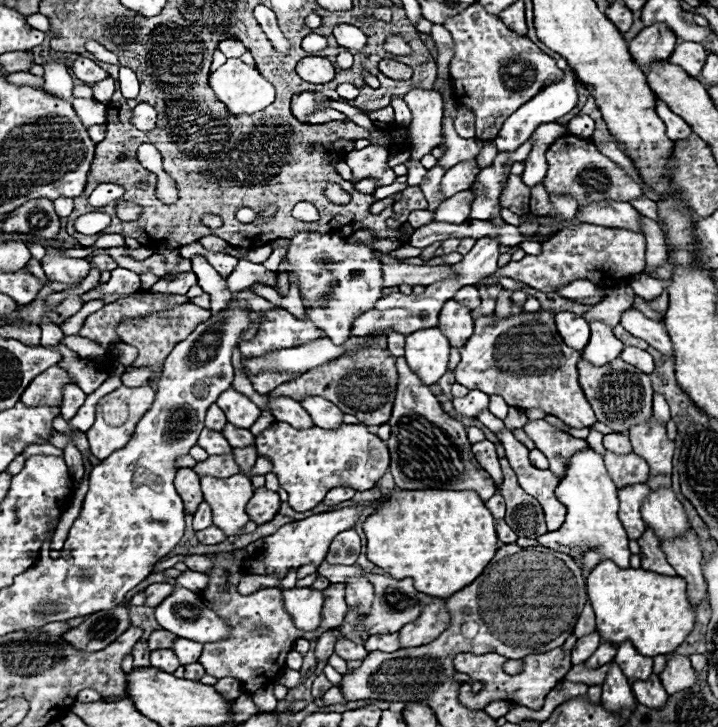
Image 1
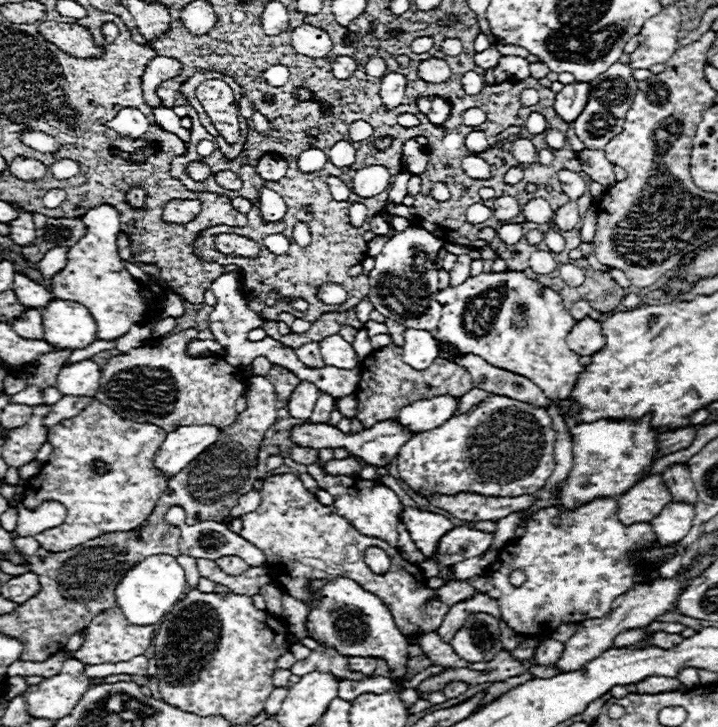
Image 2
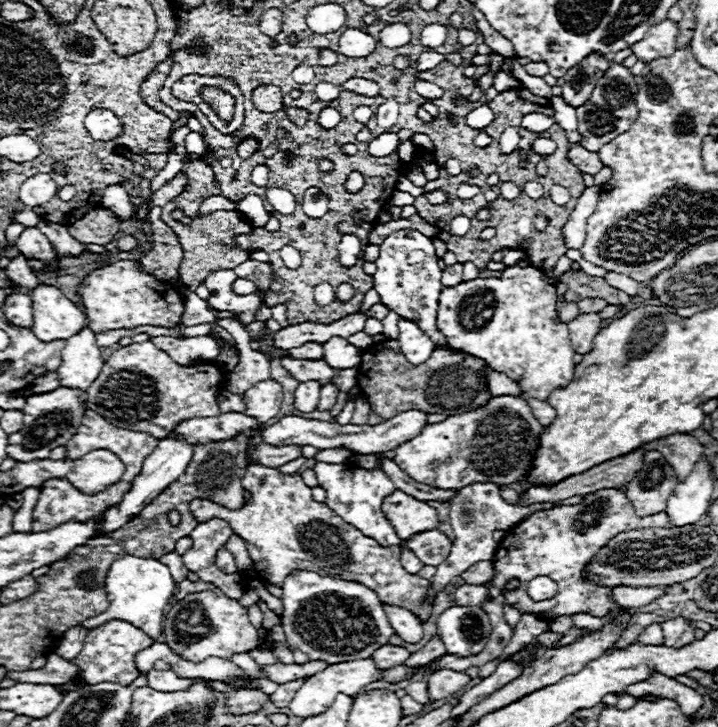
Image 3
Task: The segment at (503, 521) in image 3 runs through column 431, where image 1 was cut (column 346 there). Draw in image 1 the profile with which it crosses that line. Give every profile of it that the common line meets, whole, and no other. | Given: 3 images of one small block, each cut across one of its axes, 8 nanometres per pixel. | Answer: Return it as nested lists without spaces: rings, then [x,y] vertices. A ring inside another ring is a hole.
[[[348,578],[346,580],[346,602],[358,612],[358,616],[368,616],[374,602],[374,590],[366,578]]]

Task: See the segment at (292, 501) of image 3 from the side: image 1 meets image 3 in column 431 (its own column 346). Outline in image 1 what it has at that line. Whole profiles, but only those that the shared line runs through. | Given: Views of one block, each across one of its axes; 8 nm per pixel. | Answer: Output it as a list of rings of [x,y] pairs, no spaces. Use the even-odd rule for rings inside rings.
[[[220,552],[220,554],[206,554],[206,558],[212,560],[212,568],[206,572],[208,576],[208,586],[204,588],[204,592],[200,594],[202,600],[206,600],[206,604],[210,604],[210,608],[214,608],[216,612],[222,612],[222,616],[226,616],[226,620],[230,620],[234,624],[234,636],[230,636],[230,640],[224,640],[224,642],[218,642],[218,644],[204,644],[204,650],[202,650],[202,656],[200,656],[200,664],[204,666],[206,674],[214,676],[214,678],[236,678],[242,682],[244,690],[248,694],[256,692],[262,684],[268,686],[272,684],[276,678],[278,678],[278,672],[284,668],[284,662],[286,662],[286,654],[292,650],[294,642],[298,638],[306,638],[310,642],[318,640],[318,636],[322,636],[326,630],[332,630],[332,628],[340,628],[340,624],[344,622],[344,616],[348,612],[348,606],[344,602],[344,590],[346,590],[346,584],[344,582],[338,582],[338,584],[330,584],[328,586],[328,596],[326,596],[326,602],[324,602],[324,608],[322,608],[322,622],[320,622],[320,628],[314,630],[314,632],[298,632],[298,628],[294,628],[292,620],[288,618],[288,612],[282,608],[282,595],[279,588],[260,588],[248,596],[242,596],[238,594],[238,584],[240,580],[248,574],[248,572],[242,572],[244,568],[238,568],[238,564],[242,562],[236,562],[232,552]],[[272,612],[278,612],[278,614],[272,614]],[[258,628],[268,628],[264,634],[258,632]]]

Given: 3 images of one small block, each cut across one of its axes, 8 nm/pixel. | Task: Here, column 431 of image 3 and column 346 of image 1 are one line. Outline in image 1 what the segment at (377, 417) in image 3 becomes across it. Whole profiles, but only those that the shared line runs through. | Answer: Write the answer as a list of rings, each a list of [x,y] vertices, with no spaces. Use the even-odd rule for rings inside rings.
[[[386,338],[374,342],[370,348],[354,354],[344,356],[344,360],[334,360],[322,368],[316,368],[314,372],[302,374],[298,380],[290,380],[286,384],[280,384],[270,392],[272,398],[288,396],[298,402],[302,402],[308,396],[322,396],[330,402],[334,402],[344,414],[356,416],[366,426],[380,426],[386,424],[392,414],[392,402],[394,402],[394,390],[396,390],[396,358],[390,356]]]

